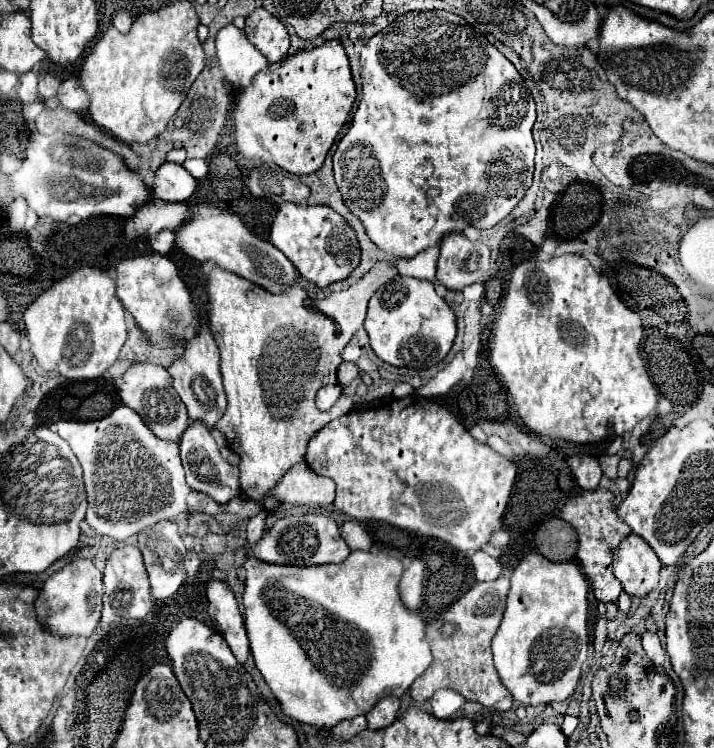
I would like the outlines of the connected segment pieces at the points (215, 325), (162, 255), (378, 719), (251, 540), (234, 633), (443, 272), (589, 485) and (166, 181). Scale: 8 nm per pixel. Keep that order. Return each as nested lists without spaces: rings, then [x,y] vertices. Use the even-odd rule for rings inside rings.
[[[213,268],[207,280],[209,294],[209,328],[221,350],[221,374],[223,388],[227,394],[227,410],[223,418],[217,420],[215,430],[223,432],[227,444],[239,454],[239,488],[241,494],[259,500],[269,488],[295,464],[303,462],[305,446],[311,434],[321,430],[327,422],[337,416],[347,414],[351,408],[333,408],[329,412],[319,412],[315,406],[315,392],[323,384],[335,384],[337,366],[341,364],[341,350],[347,340],[337,338],[337,324],[327,314],[315,310],[315,298],[301,286],[291,288],[287,294],[275,296],[261,286],[239,278],[229,270]]]
[[[161,230],[150,239],[150,245],[155,254],[153,256],[140,256],[121,260],[117,264],[117,296],[123,306],[131,312],[137,326],[149,336],[151,342],[159,346],[173,346],[181,340],[185,342],[185,330],[193,322],[191,312],[191,294],[183,280],[177,274],[175,264],[167,258],[174,247],[174,231]]]
[[[385,696],[383,700],[379,700],[379,704],[375,704],[375,708],[367,714],[367,722],[371,730],[379,730],[389,726],[399,710],[399,700],[395,700],[395,696]]]
[[[259,512],[257,516],[253,516],[253,518],[249,520],[249,524],[247,524],[247,544],[249,544],[249,546],[255,546],[255,542],[261,540],[265,518],[267,518],[267,512]]]
[[[209,580],[207,592],[209,592],[207,594],[209,616],[211,616],[217,632],[223,634],[233,656],[239,660],[239,664],[245,664],[251,650],[249,650],[245,626],[243,626],[243,616],[239,612],[233,592],[221,580]]]
[[[449,234],[440,245],[435,278],[449,290],[463,290],[475,284],[475,266],[479,266],[479,250],[487,250],[481,242],[471,242],[463,234]]]
[[[587,454],[571,456],[569,466],[571,466],[571,470],[573,470],[573,474],[575,474],[575,478],[583,490],[595,490],[599,486],[601,466],[599,466],[597,458],[587,456]]]
[[[165,162],[155,174],[153,194],[167,202],[185,202],[195,192],[197,180],[179,164]]]

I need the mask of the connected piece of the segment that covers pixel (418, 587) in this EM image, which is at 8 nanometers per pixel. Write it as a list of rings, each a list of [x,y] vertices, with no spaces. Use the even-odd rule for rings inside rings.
[[[413,560],[411,566],[401,576],[399,594],[409,610],[417,610],[417,606],[421,604],[421,592],[423,592],[423,564],[421,560]]]

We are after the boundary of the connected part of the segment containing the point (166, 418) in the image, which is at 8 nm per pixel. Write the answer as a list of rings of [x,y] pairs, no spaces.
[[[135,362],[123,374],[121,380],[123,382],[117,390],[121,404],[139,412],[139,416],[143,418],[147,428],[151,428],[151,432],[155,432],[155,436],[161,436],[163,440],[177,440],[179,442],[181,434],[189,426],[189,416],[187,416],[187,410],[183,408],[183,402],[179,400],[179,396],[175,396],[175,390],[171,386],[171,374],[163,366]]]

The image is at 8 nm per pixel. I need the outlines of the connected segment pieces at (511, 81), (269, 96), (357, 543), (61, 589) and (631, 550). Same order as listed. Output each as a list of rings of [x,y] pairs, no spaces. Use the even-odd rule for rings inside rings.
[[[413,10],[399,16],[391,22],[383,32],[377,32],[361,50],[361,76],[363,76],[363,96],[359,108],[353,116],[353,124],[349,132],[341,138],[335,154],[333,154],[333,168],[335,168],[335,182],[345,198],[343,202],[347,208],[359,216],[365,226],[367,236],[375,246],[383,252],[399,258],[413,258],[421,250],[439,244],[445,234],[461,232],[465,226],[475,228],[493,228],[501,222],[515,206],[517,206],[517,186],[521,180],[529,180],[529,170],[533,170],[531,160],[535,158],[535,144],[531,136],[531,128],[535,122],[535,102],[531,92],[527,90],[521,74],[515,66],[487,40],[479,34],[471,24],[467,24],[461,16],[455,16],[445,10]],[[349,148],[359,148],[359,154],[347,154]]]
[[[327,40],[321,46],[311,50],[299,50],[297,56],[287,56],[283,62],[269,64],[247,88],[237,94],[233,122],[235,122],[235,142],[239,152],[253,160],[269,160],[291,174],[311,174],[323,166],[325,156],[329,154],[337,134],[347,122],[355,102],[357,90],[351,76],[349,58],[341,40]]]
[[[345,522],[341,526],[341,536],[343,540],[349,544],[351,550],[369,550],[373,540],[371,536],[365,532],[365,528],[361,528],[359,524],[355,522]]]
[[[77,558],[45,580],[35,602],[35,612],[41,624],[57,636],[89,636],[101,618],[101,596],[103,574],[95,568],[91,558]]]
[[[629,534],[619,548],[615,548],[613,572],[627,594],[639,598],[649,594],[659,584],[659,570],[659,558],[641,536]]]

